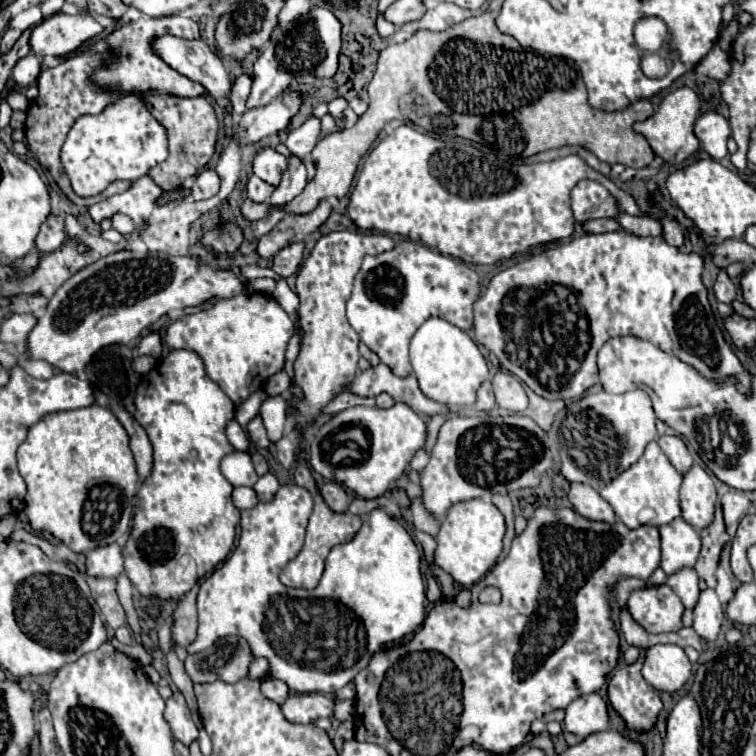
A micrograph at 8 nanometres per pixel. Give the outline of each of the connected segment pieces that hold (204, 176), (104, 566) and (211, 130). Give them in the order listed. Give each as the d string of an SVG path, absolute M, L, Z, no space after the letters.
M206 168L204 172L198 174L198 178L192 186L192 196L194 196L194 200L206 200L206 198L212 198L214 194L218 194L218 188L220 188L220 178L218 178L216 170Z
M108 544L86 554L86 574L94 578L118 578L122 574L122 552L118 544Z
M148 94L146 102L156 116L156 120L168 130L168 142L170 142L170 156L164 164L158 164L156 168L150 170L150 176L162 190L174 190L180 188L182 182L188 176L194 176L208 164L208 160L214 154L214 144L218 136L218 120L216 114L212 112L212 106L208 110L208 102L204 98L194 98L194 108L196 112L202 114L188 114L188 100L176 100L176 98L166 98L158 94Z

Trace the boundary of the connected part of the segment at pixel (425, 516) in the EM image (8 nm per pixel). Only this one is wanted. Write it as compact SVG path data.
M414 498L412 500L412 506L410 506L410 512L412 512L412 522L414 522L414 528L416 530L422 530L430 536L436 536L438 534L438 528L440 528L440 522L426 512L424 504L420 502L420 498Z

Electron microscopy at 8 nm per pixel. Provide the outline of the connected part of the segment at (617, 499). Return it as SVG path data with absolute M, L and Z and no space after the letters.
M650 442L642 454L642 458L632 464L626 472L614 478L608 486L600 490L600 496L612 506L614 514L628 526L638 528L642 524L662 526L670 524L680 516L680 500L678 490L682 484L682 474L670 464L666 454L656 442Z

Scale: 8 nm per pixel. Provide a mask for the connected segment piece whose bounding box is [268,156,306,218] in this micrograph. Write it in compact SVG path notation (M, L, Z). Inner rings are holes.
M290 158L290 162L288 162L288 170L284 172L284 176L282 176L282 182L280 182L280 186L274 190L274 194L270 196L270 206L274 208L274 210L270 210L270 218L274 216L282 216L282 212L280 212L280 208L282 206L286 206L290 200L294 200L302 190L304 190L304 186L306 186L306 168L304 168L304 164L298 160L298 158Z

